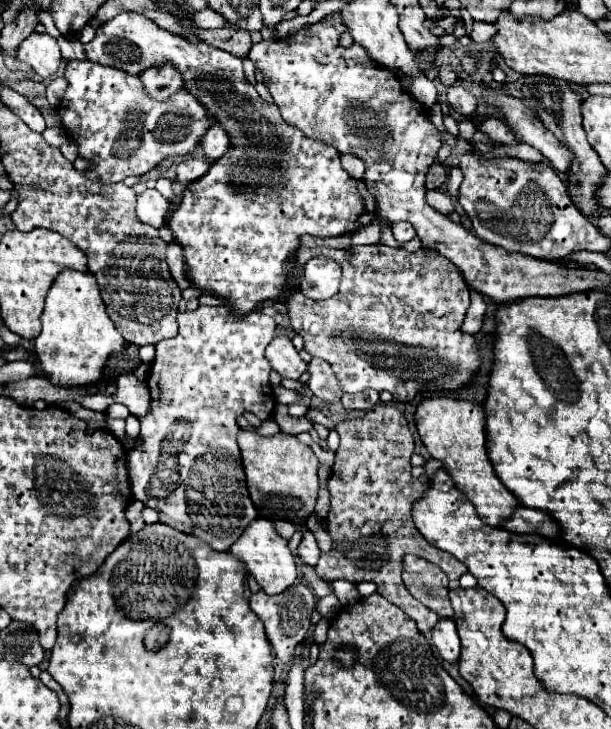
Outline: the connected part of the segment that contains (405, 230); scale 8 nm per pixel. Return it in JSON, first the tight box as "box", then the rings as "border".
{"box":[391,222,416,245],"border":[[[410,222],[394,223],[392,224],[391,229],[394,238],[398,240],[398,243],[400,243],[400,245],[408,242],[408,240],[412,240],[412,238],[416,236],[416,230],[414,230],[414,226],[412,226]]]}

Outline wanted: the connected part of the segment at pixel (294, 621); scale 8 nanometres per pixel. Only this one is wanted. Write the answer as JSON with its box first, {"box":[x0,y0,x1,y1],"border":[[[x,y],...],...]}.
{"box":[250,582,316,664],"border":[[[298,582],[296,586],[290,586],[288,590],[284,590],[282,594],[276,594],[276,596],[268,596],[262,590],[258,594],[252,594],[250,608],[264,622],[266,636],[268,636],[268,640],[270,640],[270,644],[272,644],[272,648],[274,648],[274,652],[276,652],[276,656],[278,656],[280,662],[290,664],[294,660],[296,646],[302,644],[304,638],[306,638],[306,634],[308,634],[314,606],[316,606],[314,594],[302,582]]]}

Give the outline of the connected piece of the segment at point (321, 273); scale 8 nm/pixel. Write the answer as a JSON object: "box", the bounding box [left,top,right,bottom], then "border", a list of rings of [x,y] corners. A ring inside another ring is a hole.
{"box":[296,256,342,300],"border":[[[316,256],[304,266],[302,274],[296,278],[296,284],[304,296],[312,300],[326,300],[338,292],[340,276],[342,270],[334,260]]]}

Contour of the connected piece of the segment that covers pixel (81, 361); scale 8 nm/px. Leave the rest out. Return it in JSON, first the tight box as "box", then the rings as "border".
{"box":[34,270,124,386],"border":[[[64,270],[50,288],[42,312],[42,332],[34,340],[40,370],[54,386],[96,386],[104,378],[106,360],[124,352],[124,340],[106,314],[96,278],[90,272]]]}

